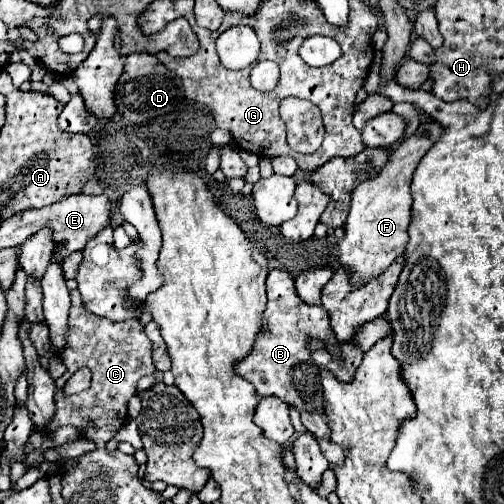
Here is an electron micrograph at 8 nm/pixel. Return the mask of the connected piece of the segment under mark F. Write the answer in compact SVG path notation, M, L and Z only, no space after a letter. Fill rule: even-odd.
M437 122L421 124L411 138L405 138L393 150L387 166L383 166L383 170L371 182L361 182L353 190L345 238L339 242L339 260L351 270L351 282L355 286L361 286L383 274L395 262L395 258L405 252L409 242L407 226L411 222L411 178L421 158L439 140L441 126L439 130L437 126Z

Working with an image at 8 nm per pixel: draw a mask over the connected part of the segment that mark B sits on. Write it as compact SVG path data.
M271 270L267 276L267 310L263 314L265 320L265 330L259 334L255 350L251 352L251 356L247 356L243 362L235 364L235 372L245 378L247 382L251 382L255 386L257 396L261 398L269 398L275 396L279 400L283 400L287 406L295 408L297 412L323 412L325 408L325 400L323 400L323 386L321 386L321 370L315 366L313 358L311 358L311 350L309 350L309 340L319 340L323 342L325 350L341 360L341 344L333 344L335 342L335 334L329 326L329 316L325 312L323 306L307 306L297 294L295 294L295 286L293 286L293 276L289 272L283 270Z

